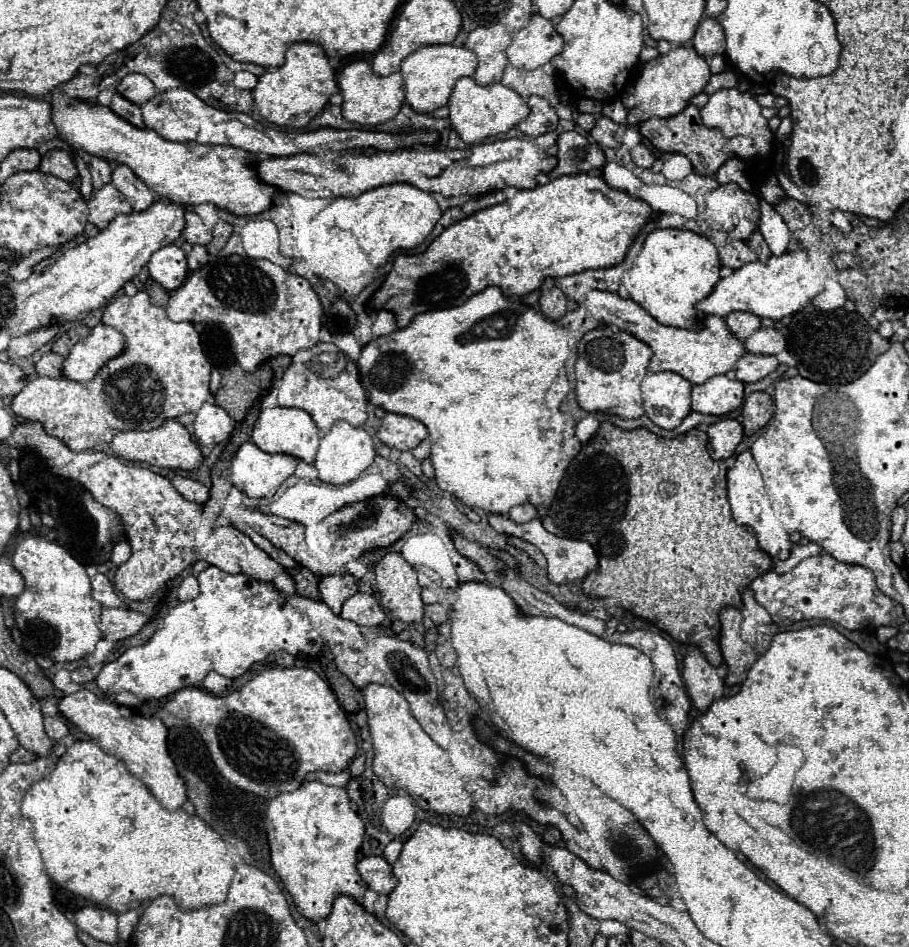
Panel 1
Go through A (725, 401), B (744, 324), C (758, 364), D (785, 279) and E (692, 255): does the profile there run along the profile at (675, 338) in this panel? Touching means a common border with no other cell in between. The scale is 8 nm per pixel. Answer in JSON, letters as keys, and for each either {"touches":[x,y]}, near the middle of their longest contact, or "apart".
{"A":{"touches":[711,377]},"B":{"touches":[731,330]},"C":{"touches":[737,362]},"D":{"touches":[715,315]},"E":{"touches":[665,323]}}

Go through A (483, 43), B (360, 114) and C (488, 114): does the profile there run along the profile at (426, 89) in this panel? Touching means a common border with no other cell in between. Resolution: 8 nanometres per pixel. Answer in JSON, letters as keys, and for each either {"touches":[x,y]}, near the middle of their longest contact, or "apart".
{"A":{"touches":[475,55]},"B":{"touches":[403,85]},"C":{"touches":[454,85]}}

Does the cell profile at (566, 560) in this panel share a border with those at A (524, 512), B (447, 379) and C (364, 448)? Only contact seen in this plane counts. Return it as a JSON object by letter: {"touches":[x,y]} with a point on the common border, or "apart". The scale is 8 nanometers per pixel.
{"A":{"touches":[520,523]},"B":{"touches":[496,513]},"C":"apart"}

